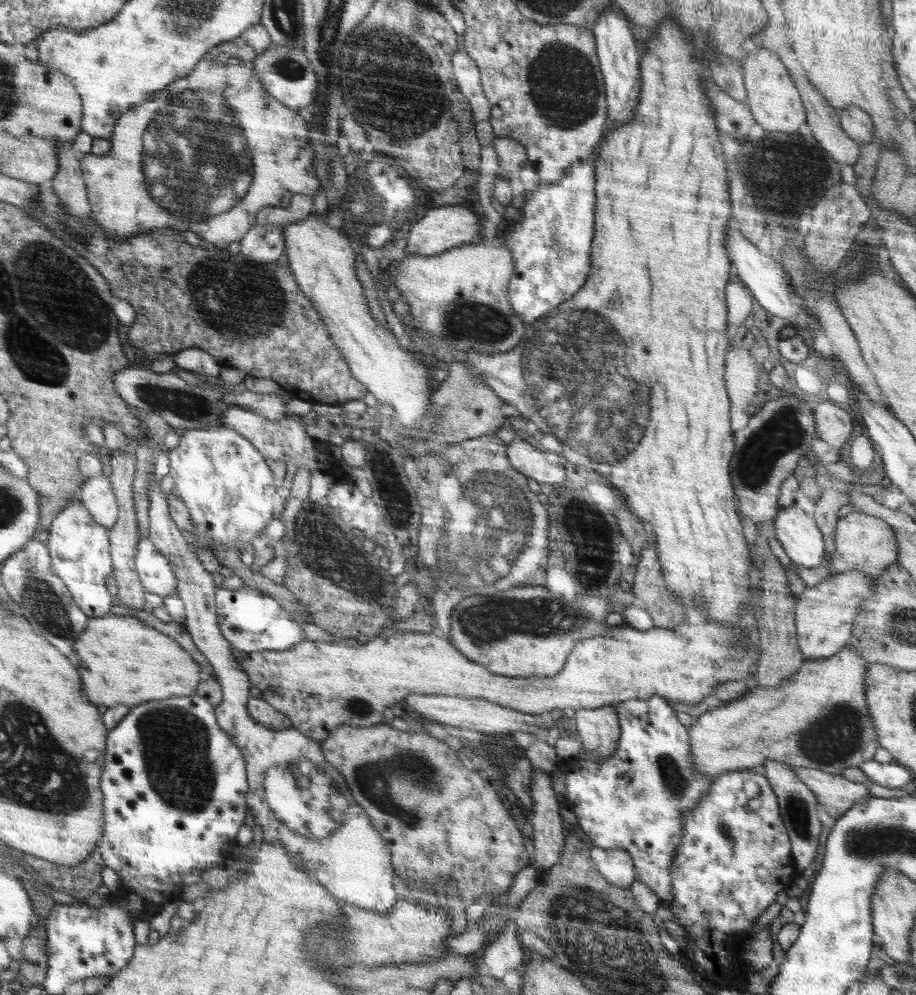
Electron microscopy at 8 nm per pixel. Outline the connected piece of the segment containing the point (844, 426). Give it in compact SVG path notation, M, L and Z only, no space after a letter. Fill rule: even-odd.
M827 400L819 403L813 413L819 438L833 447L833 451L840 450L854 428L852 415Z

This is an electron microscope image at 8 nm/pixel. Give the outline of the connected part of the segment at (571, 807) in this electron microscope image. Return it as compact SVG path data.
M655 695L612 706L620 721L616 752L606 759L594 759L584 758L584 751L580 750L573 760L559 766L565 776L567 813L576 815L576 826L590 838L593 846L626 849L633 860L635 880L652 889L667 906L673 901L670 865L681 845L683 818L710 792L715 780L693 767L687 728L680 724L667 699Z

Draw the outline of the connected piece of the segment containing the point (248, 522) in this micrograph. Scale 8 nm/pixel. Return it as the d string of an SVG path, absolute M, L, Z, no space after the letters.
M226 426L194 428L181 431L179 443L169 453L170 471L178 494L189 507L193 526L196 528L196 543L191 547L197 554L198 547L210 550L218 545L236 547L240 552L252 548L252 542L260 536L260 532L272 520L272 494L274 494L274 478L270 468L266 466L262 454L238 431Z

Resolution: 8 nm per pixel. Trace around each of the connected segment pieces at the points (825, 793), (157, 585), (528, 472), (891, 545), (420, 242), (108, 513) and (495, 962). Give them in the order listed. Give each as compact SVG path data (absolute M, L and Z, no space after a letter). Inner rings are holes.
M800 767L794 772L824 805L832 818L840 818L859 800L871 796L870 784L856 783L841 776L814 768Z
M149 538L139 540L134 566L141 585L148 592L163 597L177 592L178 578L170 559Z
M516 438L507 444L507 457L510 464L524 476L532 478L534 482L550 484L564 482L566 470L558 462L556 452L546 451L543 448L530 446L528 440Z
M852 511L838 519L835 528L835 547L829 556L829 574L840 574L849 570L861 570L878 578L887 567L897 561L897 544L893 530L879 518Z
M468 204L434 207L424 214L407 234L407 245L404 248L405 257L418 255L436 257L457 246L468 245L480 232L480 216L472 212Z
M105 475L88 478L79 490L76 498L81 499L88 507L93 518L102 526L111 529L120 514L116 491L113 490L110 478Z
M511 926L493 936L486 944L482 956L482 964L488 969L488 974L501 979L506 970L516 969L522 965L524 951L521 945L517 932Z

